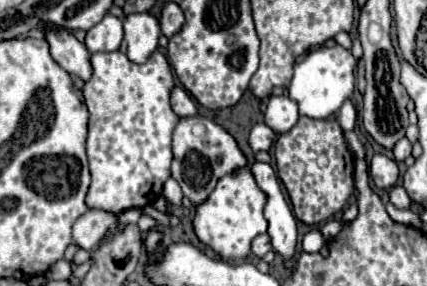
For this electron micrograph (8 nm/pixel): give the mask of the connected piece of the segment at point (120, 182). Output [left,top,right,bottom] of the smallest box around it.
[81,51,179,213]

